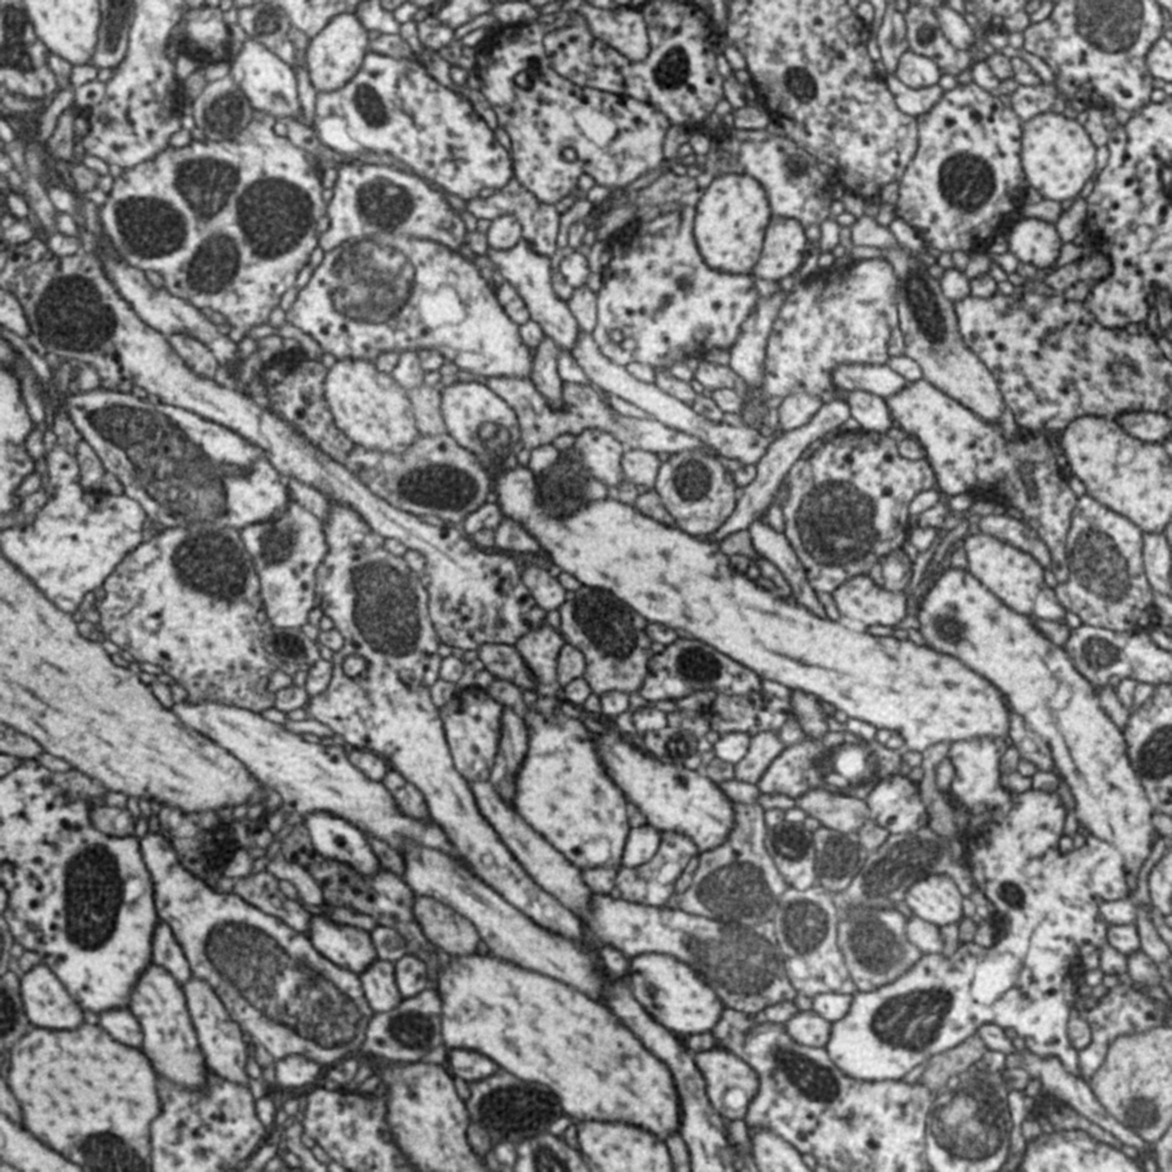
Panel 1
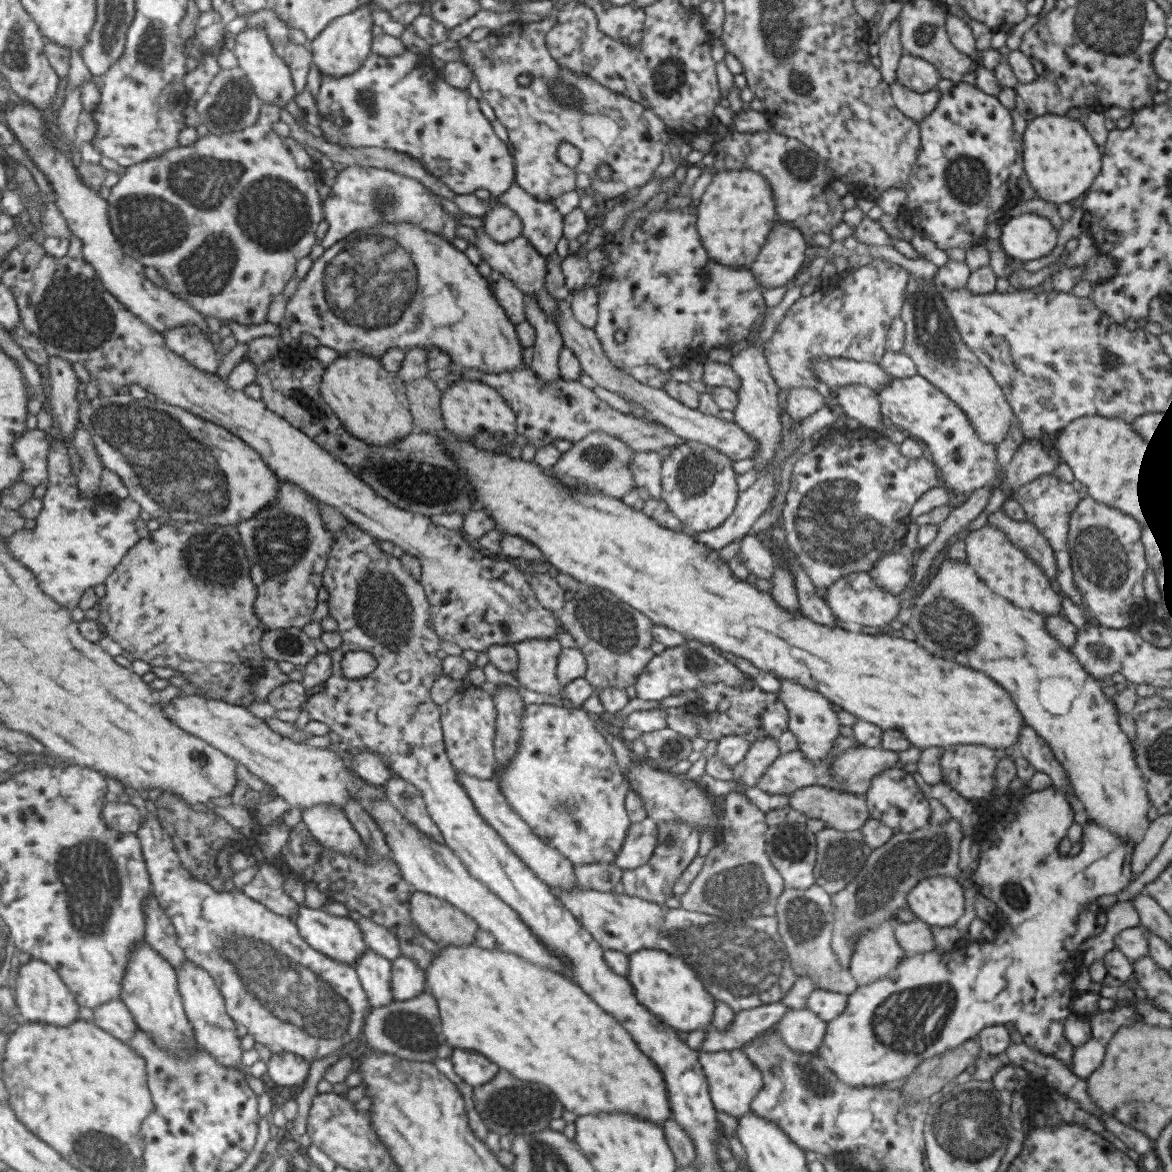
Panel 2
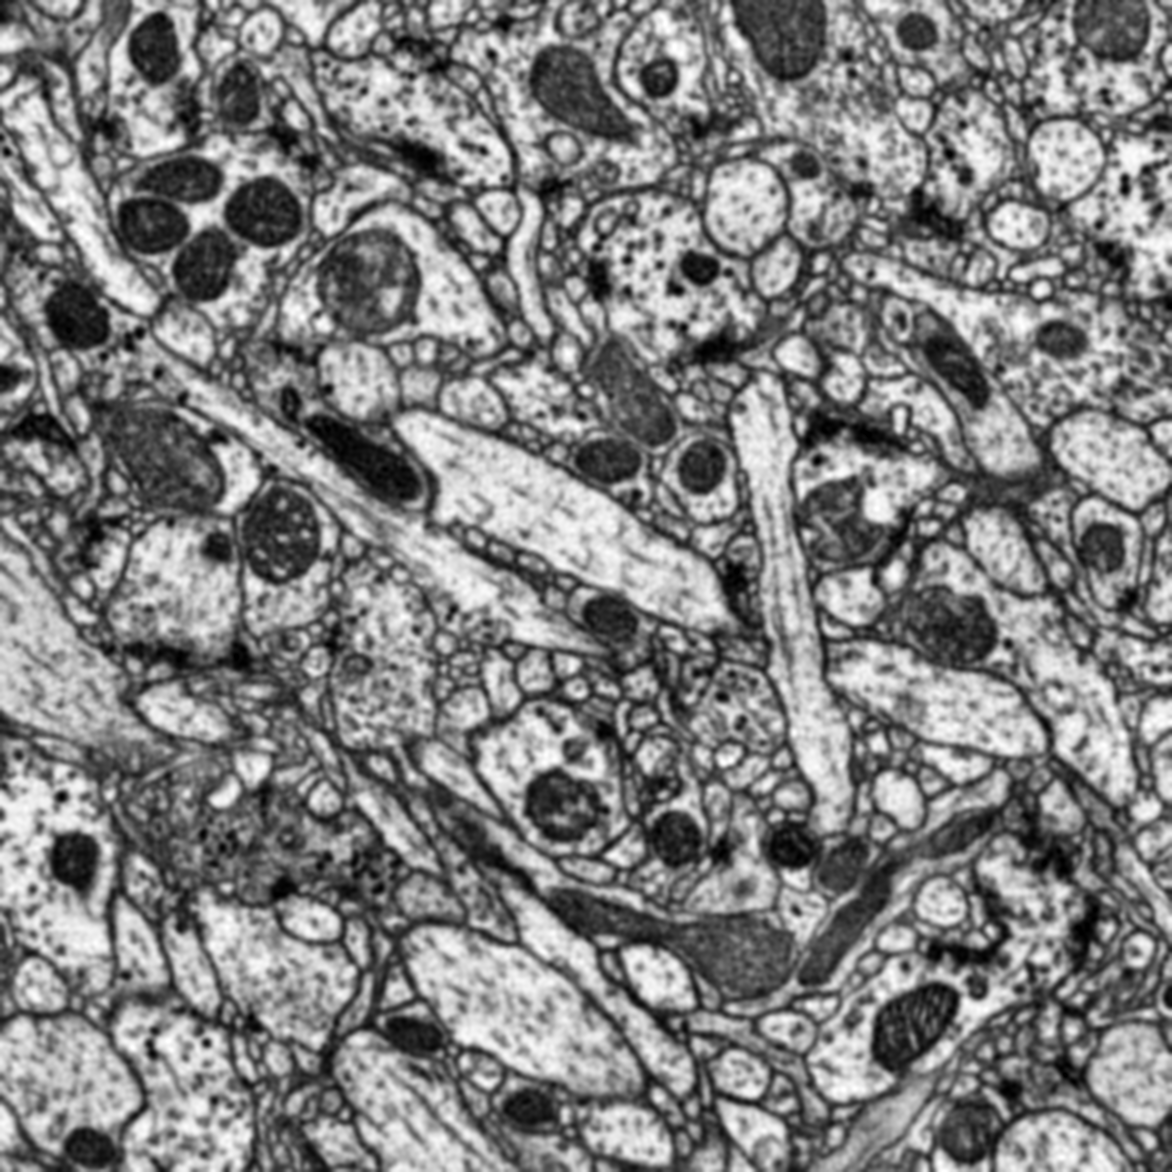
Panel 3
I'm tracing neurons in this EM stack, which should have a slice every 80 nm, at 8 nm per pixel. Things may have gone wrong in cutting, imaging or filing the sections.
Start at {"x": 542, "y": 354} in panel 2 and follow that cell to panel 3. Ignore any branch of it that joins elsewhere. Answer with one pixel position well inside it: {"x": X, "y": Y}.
{"x": 519, "y": 263}

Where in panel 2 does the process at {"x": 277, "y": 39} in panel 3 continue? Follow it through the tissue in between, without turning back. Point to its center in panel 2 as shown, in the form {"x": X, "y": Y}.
{"x": 272, "y": 79}

